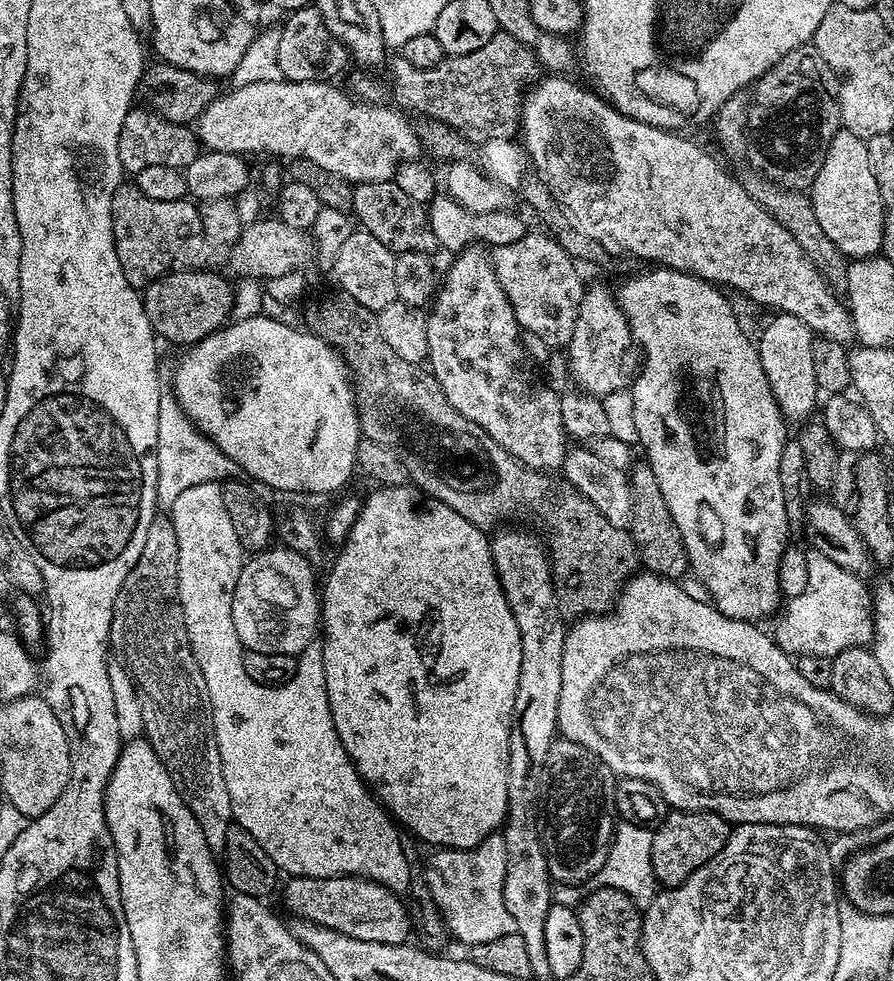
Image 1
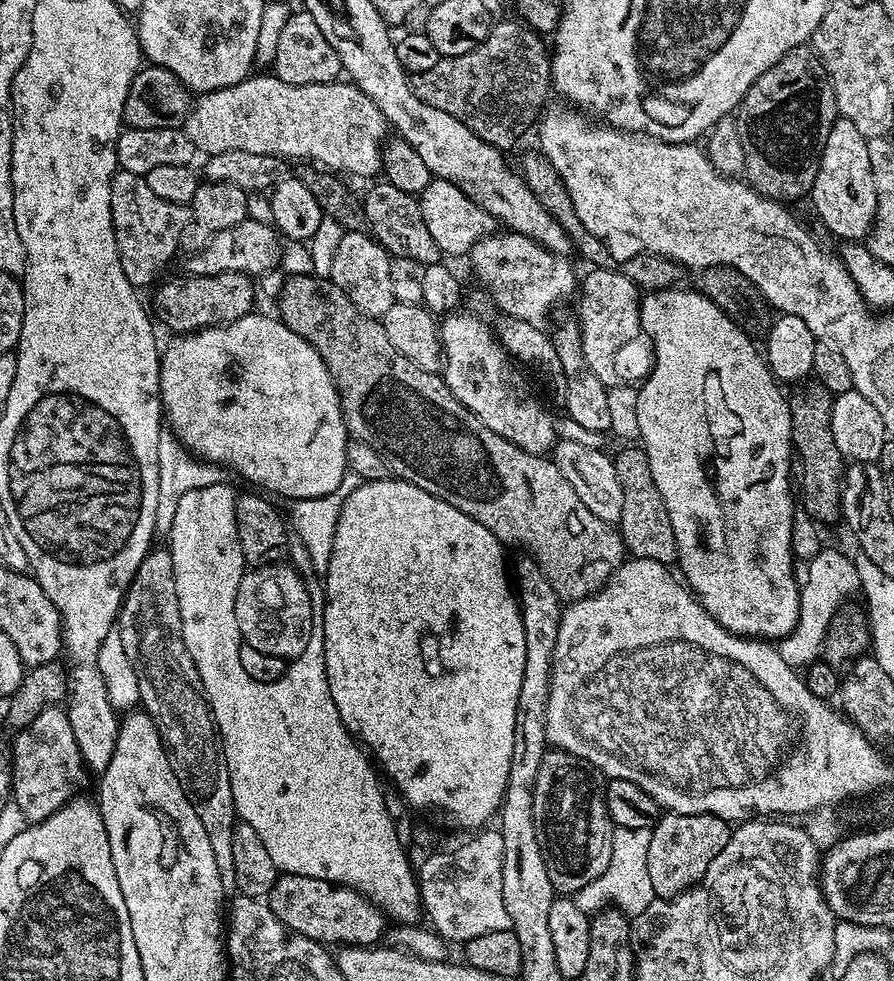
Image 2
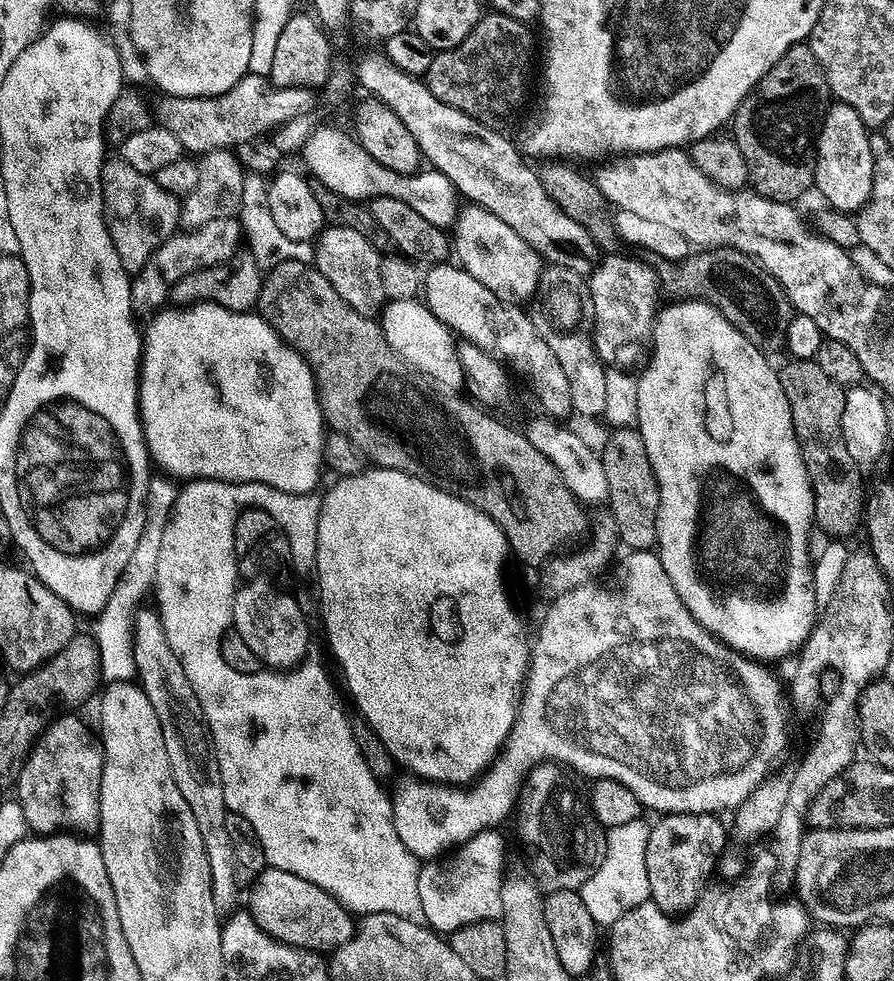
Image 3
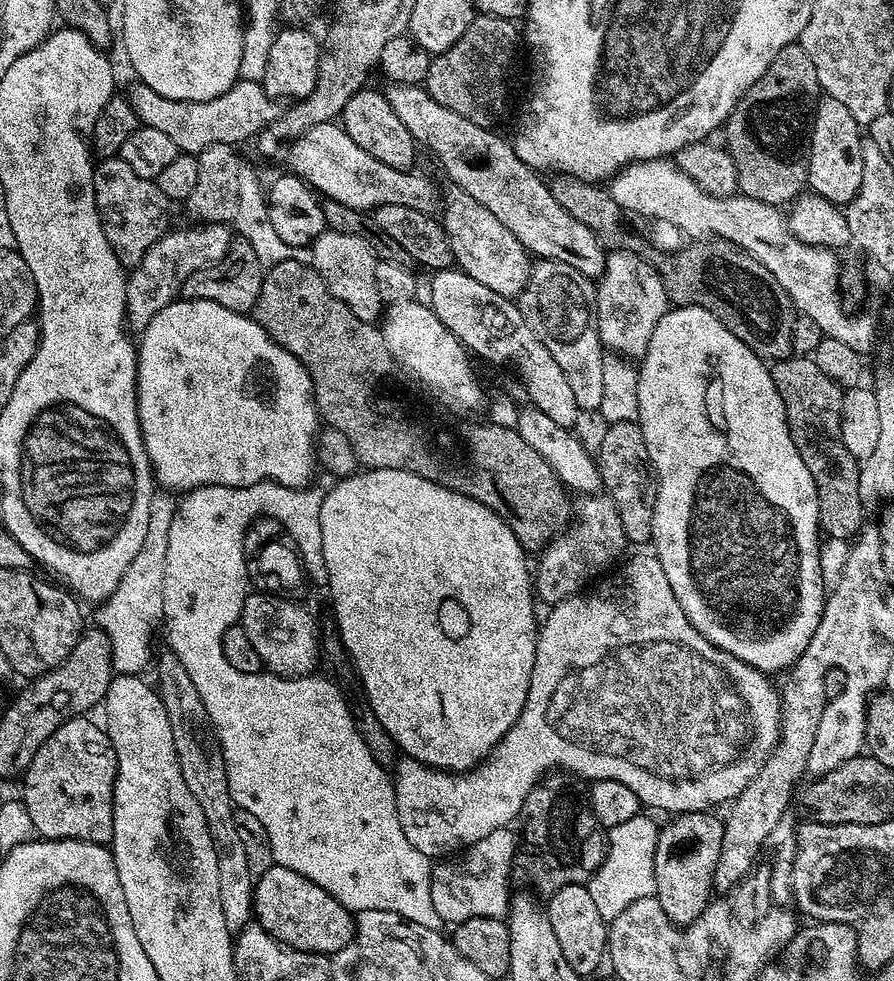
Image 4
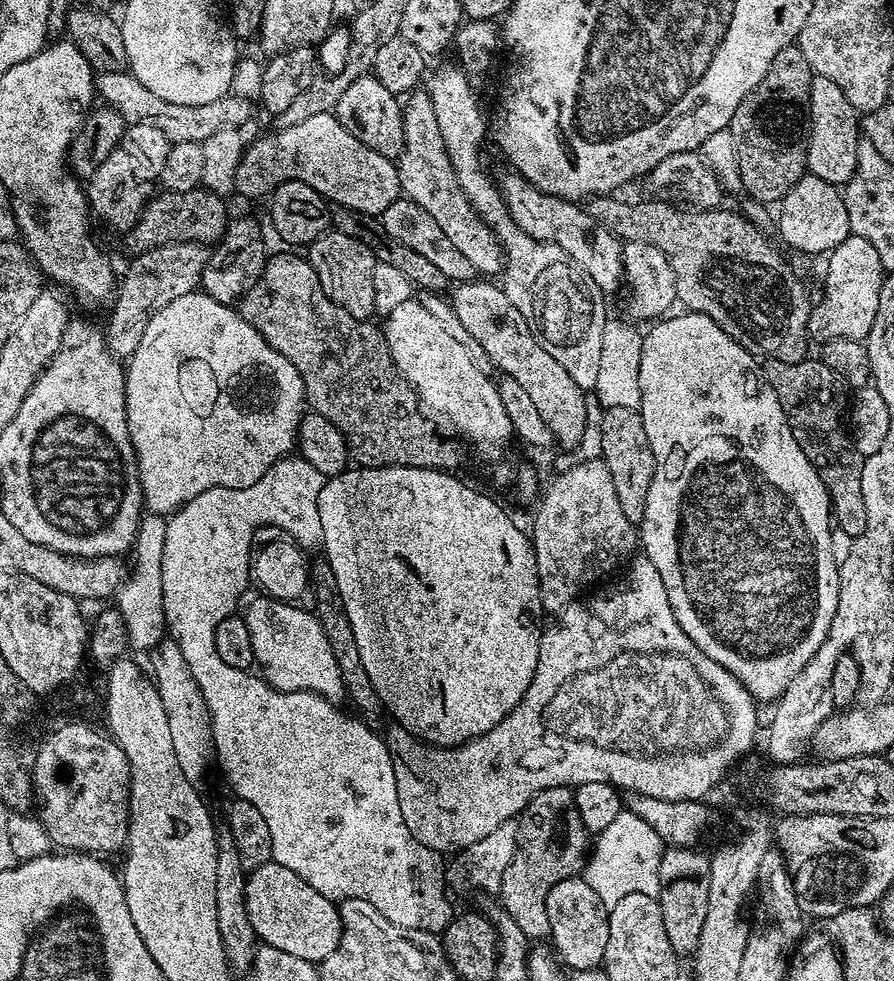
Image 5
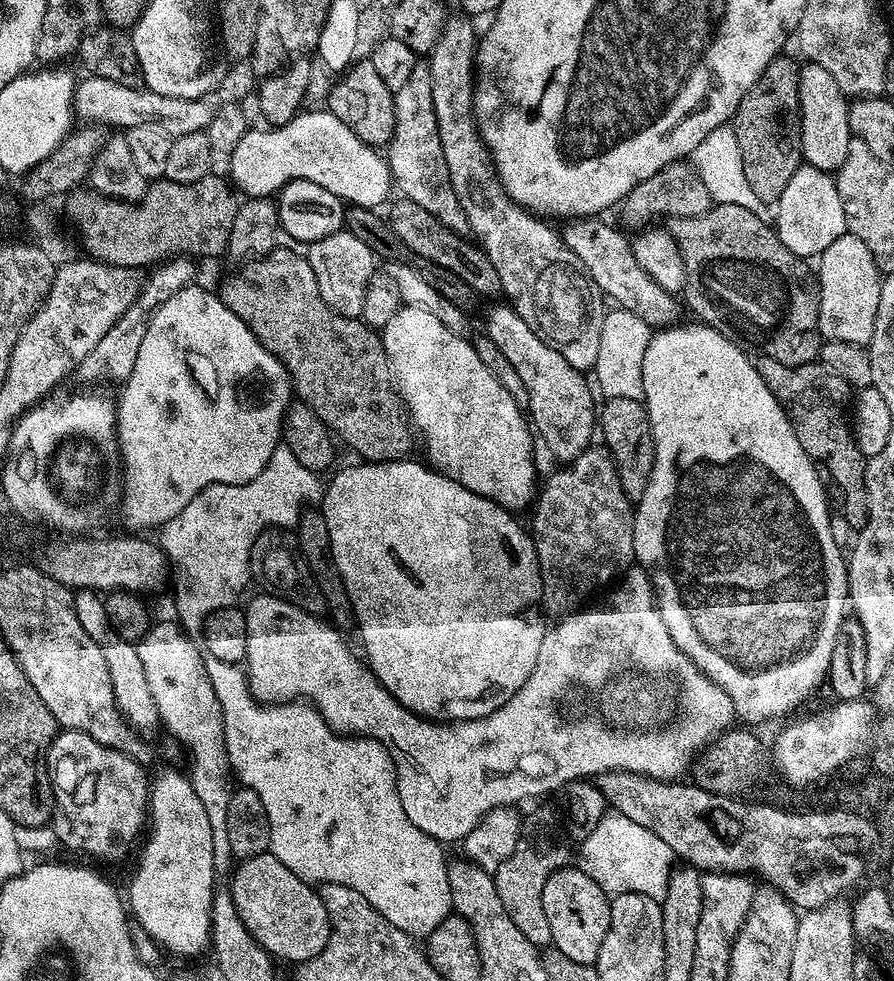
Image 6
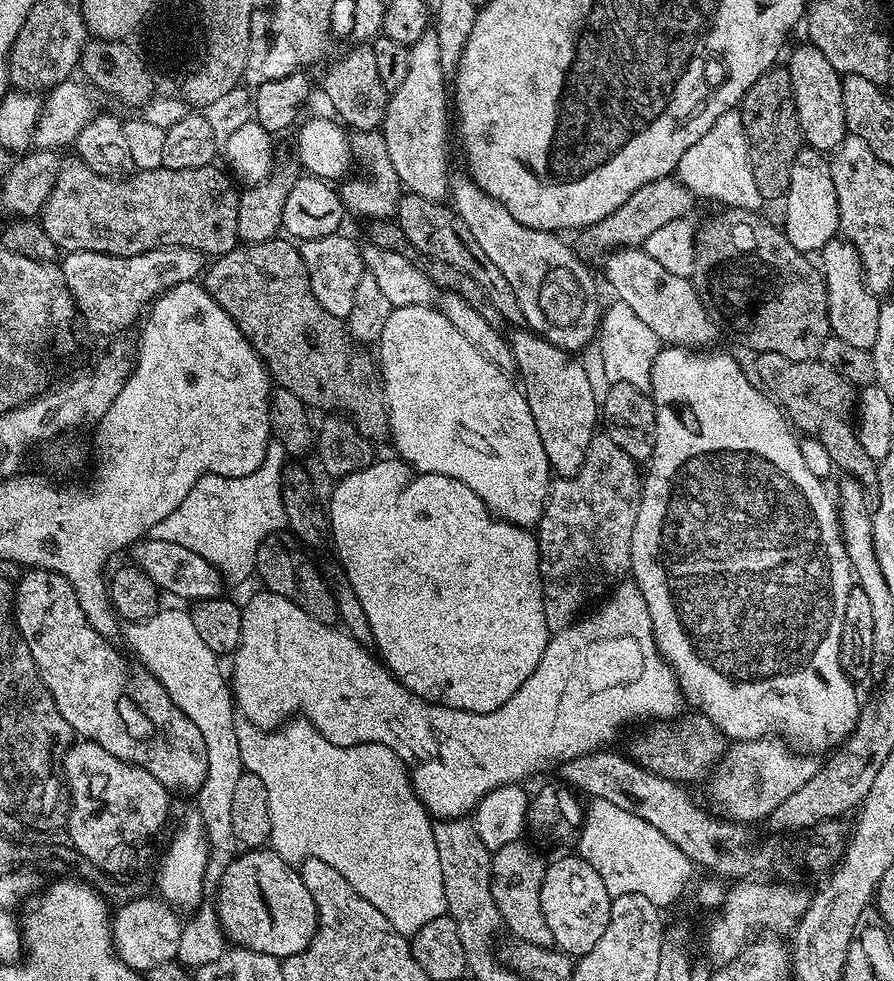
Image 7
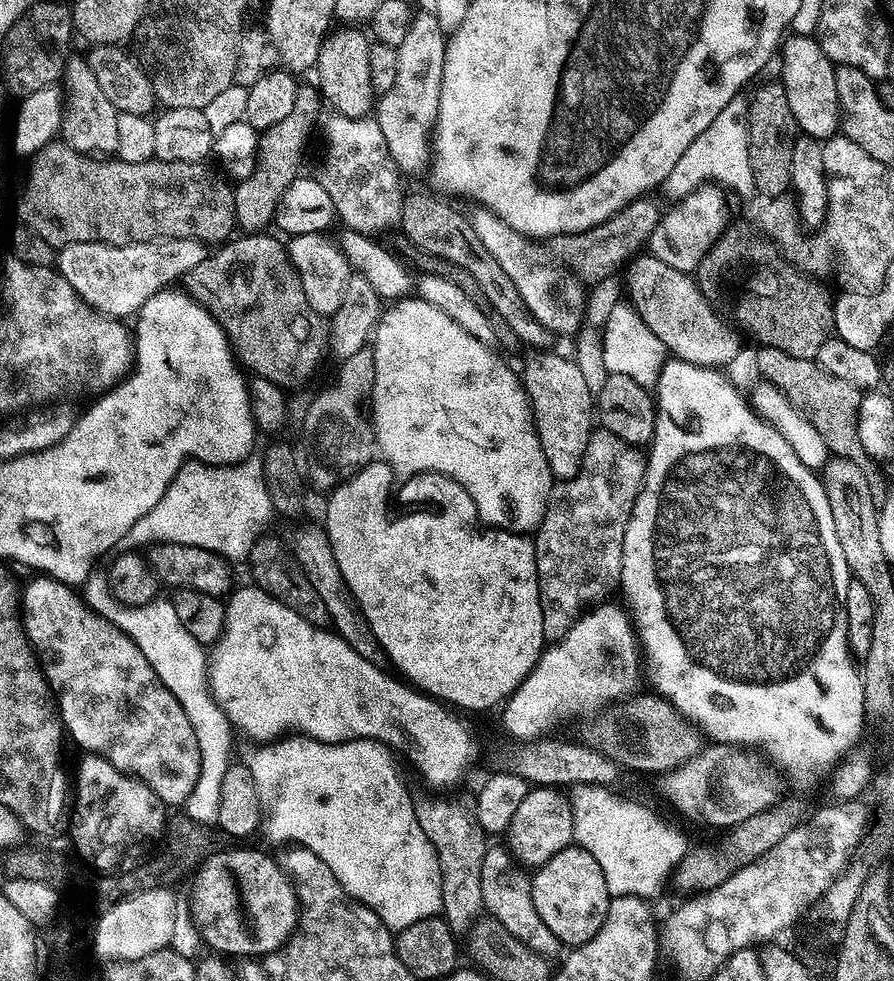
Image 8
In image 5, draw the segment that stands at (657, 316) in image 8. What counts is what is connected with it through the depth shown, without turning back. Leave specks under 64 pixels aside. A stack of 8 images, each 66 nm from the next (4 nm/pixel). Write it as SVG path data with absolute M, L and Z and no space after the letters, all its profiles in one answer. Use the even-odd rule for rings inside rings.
M507 170L498 176L500 193L510 210L510 218L514 218L516 225L530 238L550 242L562 246L586 274L606 294L612 294L616 287L622 284L622 265L620 253L622 241L606 226L602 226L588 213L587 207L571 200L563 200L561 196L551 196L532 186L532 183L517 174L514 170Z

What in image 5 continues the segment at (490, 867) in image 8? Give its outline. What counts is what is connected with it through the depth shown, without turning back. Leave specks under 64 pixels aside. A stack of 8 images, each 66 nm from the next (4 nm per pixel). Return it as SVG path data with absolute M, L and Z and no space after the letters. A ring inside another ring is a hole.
M571 787L547 788L533 798L518 817L520 823L520 849L515 849L510 858L510 866L502 874L502 886L498 893L499 903L518 922L518 930L526 934L529 941L540 942L550 933L550 914L546 914L546 898L550 890L567 877L574 876L584 871L590 855L590 834L582 822L576 809L576 793Z

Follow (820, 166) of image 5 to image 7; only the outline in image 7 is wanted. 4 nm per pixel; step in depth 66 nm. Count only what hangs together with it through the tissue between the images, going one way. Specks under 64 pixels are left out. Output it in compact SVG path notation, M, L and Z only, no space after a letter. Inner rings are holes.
M803 42L788 56L786 67L790 74L790 86L794 90L794 102L798 110L798 122L803 143L828 154L837 148L848 131L846 113L843 110L843 79L834 70L832 57L818 50L810 42Z

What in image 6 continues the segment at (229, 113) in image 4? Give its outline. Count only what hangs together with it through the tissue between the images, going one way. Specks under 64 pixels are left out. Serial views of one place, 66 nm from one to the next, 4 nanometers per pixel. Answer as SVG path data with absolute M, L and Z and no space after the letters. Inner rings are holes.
M86 76L77 83L73 113L79 121L104 123L109 129L112 127L112 130L127 130L143 124L157 124L162 126L162 130L166 130L166 134L175 138L207 129L214 113L213 105L210 106L208 103L207 99L166 98L166 94L154 94L143 86L119 84L110 82L110 78Z

